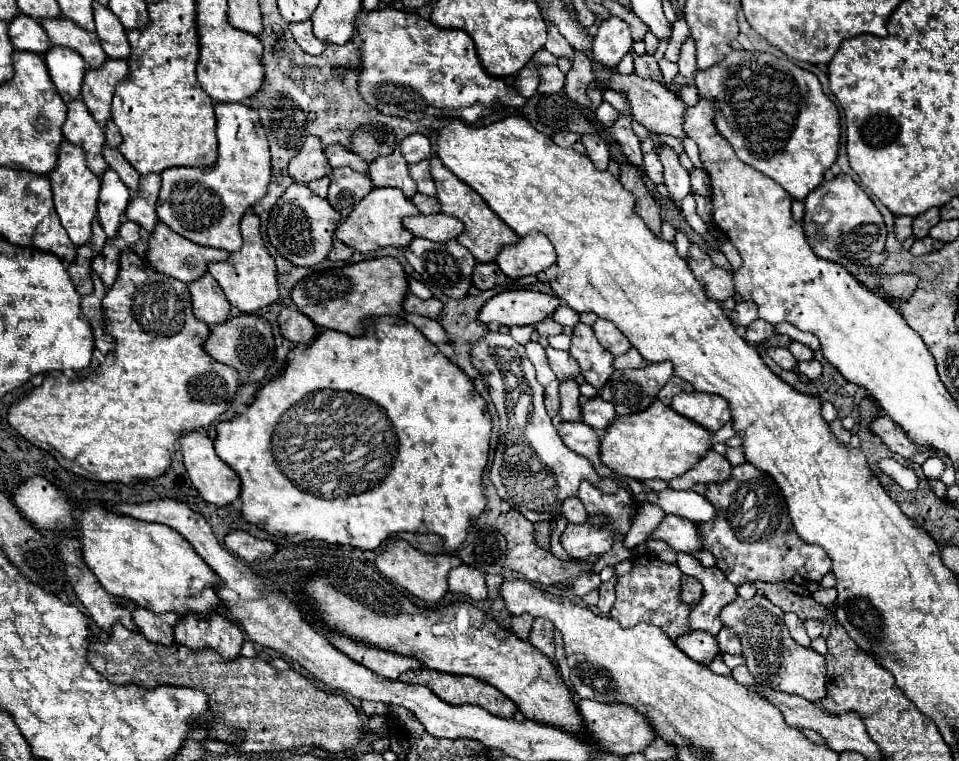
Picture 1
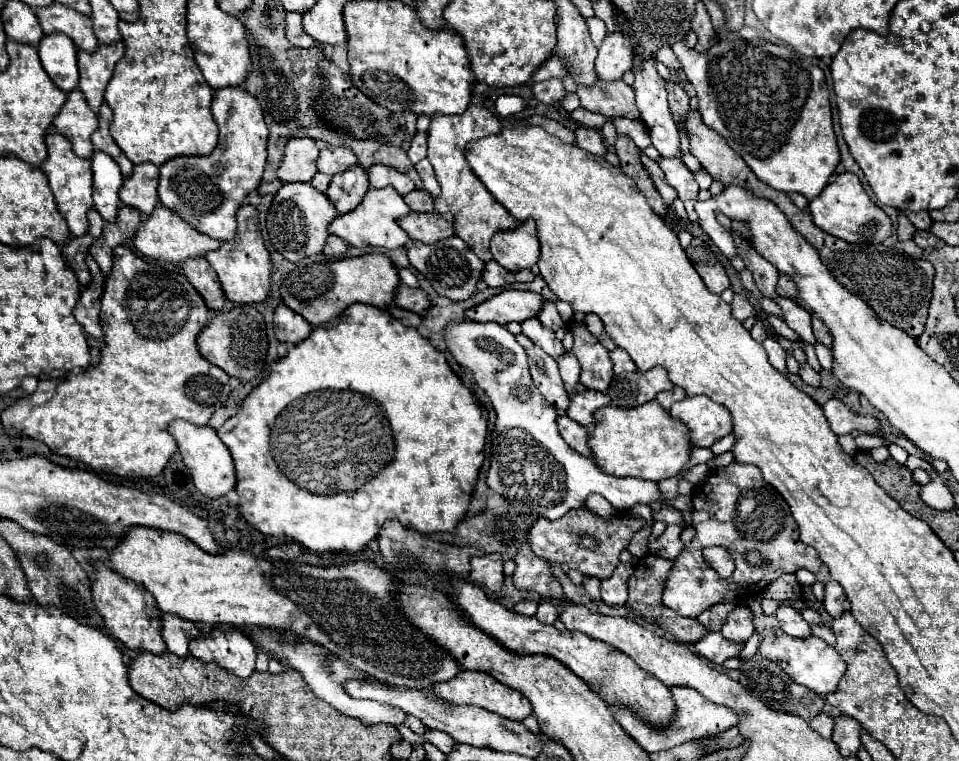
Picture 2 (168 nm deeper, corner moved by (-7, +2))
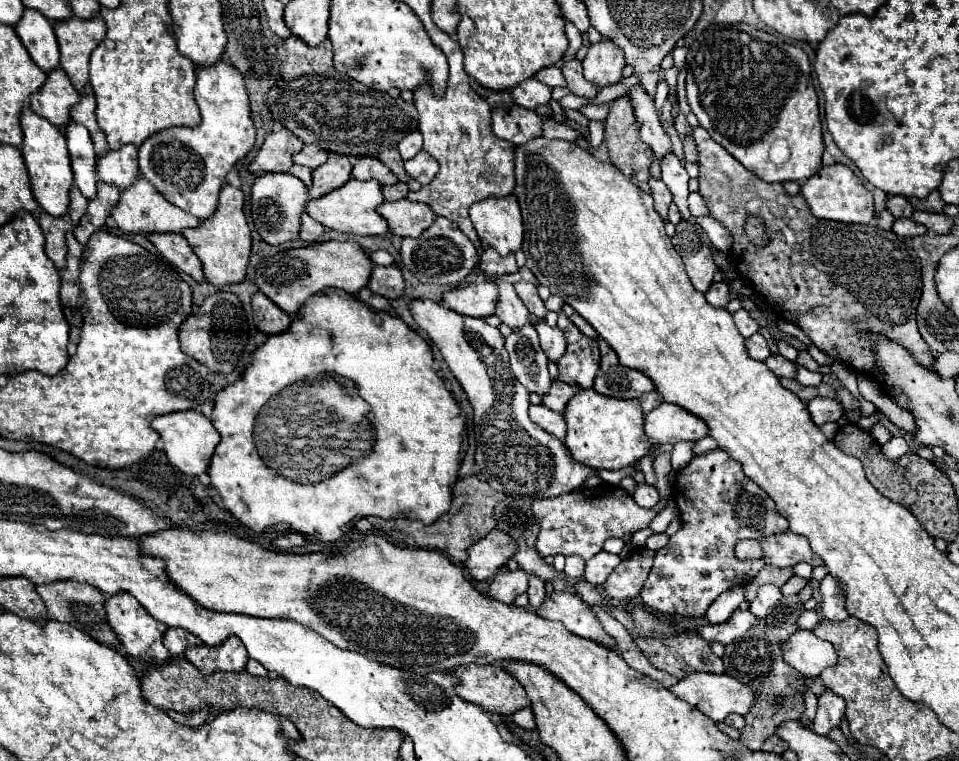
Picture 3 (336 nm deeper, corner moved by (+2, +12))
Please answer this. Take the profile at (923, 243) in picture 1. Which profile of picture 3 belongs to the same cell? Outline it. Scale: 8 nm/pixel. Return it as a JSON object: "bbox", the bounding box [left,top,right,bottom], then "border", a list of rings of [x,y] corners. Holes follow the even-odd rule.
{"bbox":[893,218,927,236],"border":[[[897,218],[893,222],[893,232],[897,236],[921,236],[921,234],[927,234],[927,228],[913,222],[911,218]]]}

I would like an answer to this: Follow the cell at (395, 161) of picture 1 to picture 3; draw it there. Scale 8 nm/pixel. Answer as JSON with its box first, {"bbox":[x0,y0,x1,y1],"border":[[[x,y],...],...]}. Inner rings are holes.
{"bbox":[351,156,397,184],"border":[[[371,156],[359,158],[353,164],[351,176],[357,178],[357,180],[371,180],[371,178],[375,178],[379,184],[395,184],[397,182],[393,172],[385,164],[381,164],[377,158],[371,158]]]}

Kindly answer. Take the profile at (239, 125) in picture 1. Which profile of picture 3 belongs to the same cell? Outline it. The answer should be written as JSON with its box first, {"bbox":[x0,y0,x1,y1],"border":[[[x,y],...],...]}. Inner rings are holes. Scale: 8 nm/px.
{"bbox":[139,60,255,220],"border":[[[223,60],[211,64],[211,66],[197,66],[197,84],[195,84],[195,100],[201,110],[201,124],[195,128],[167,128],[161,132],[155,132],[139,146],[139,170],[141,174],[175,206],[181,210],[197,216],[199,220],[205,220],[215,212],[219,190],[225,186],[227,172],[237,164],[237,160],[245,158],[247,152],[255,144],[255,126],[249,116],[249,98],[243,84],[243,76],[239,76],[239,70],[233,64],[227,64]]]}

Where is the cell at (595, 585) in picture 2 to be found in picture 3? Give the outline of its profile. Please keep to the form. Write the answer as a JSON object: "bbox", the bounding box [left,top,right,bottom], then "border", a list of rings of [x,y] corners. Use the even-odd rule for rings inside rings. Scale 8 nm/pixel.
{"bbox":[565,556,585,578],"border":[[[565,556],[565,574],[571,578],[579,578],[583,576],[583,568],[585,568],[585,560],[581,556]]]}

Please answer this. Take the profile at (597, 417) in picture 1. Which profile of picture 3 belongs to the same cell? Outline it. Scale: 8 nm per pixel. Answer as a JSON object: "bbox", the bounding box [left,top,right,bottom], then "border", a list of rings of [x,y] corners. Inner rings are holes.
{"bbox":[543,380,579,414],"border":[[[553,380],[547,396],[543,396],[543,406],[547,406],[549,410],[553,410],[557,414],[563,414],[565,412],[565,406],[567,406],[567,400],[571,396],[575,396],[577,392],[579,392],[577,386],[571,386],[571,384]]]}

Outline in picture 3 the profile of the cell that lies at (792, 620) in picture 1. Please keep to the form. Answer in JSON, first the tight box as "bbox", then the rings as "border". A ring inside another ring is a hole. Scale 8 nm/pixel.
{"bbox":[749,584,781,618],"border":[[[767,584],[767,586],[761,586],[761,588],[759,588],[759,592],[757,592],[755,600],[751,602],[749,610],[751,610],[757,618],[765,618],[767,610],[773,608],[779,600],[781,600],[781,592],[779,592],[779,588]]]}

